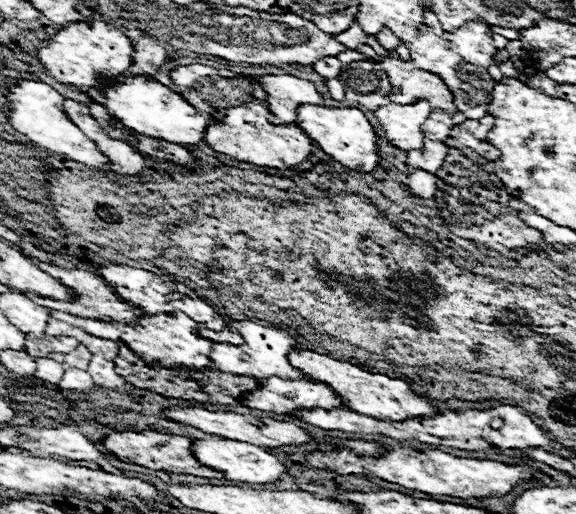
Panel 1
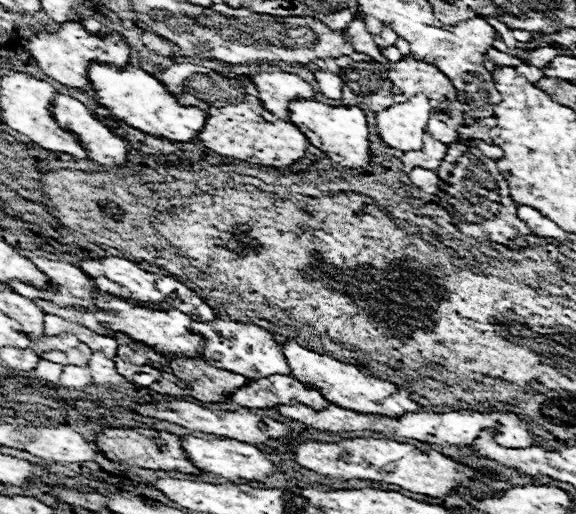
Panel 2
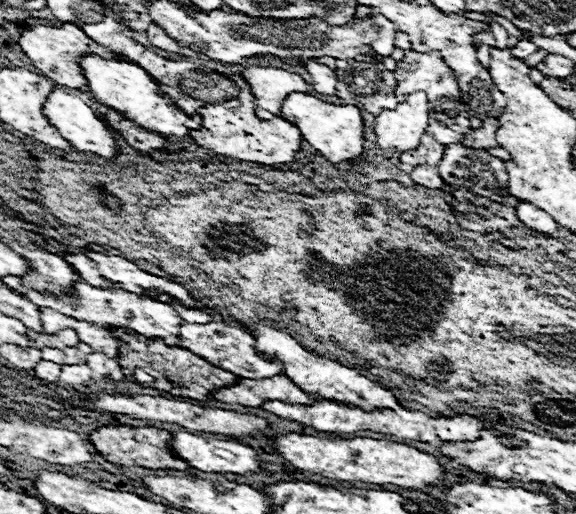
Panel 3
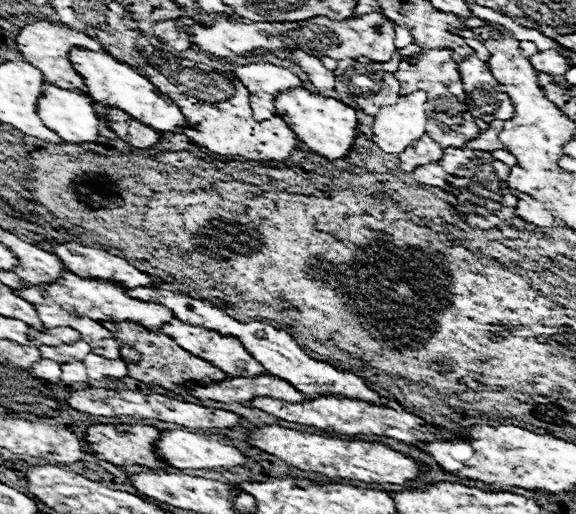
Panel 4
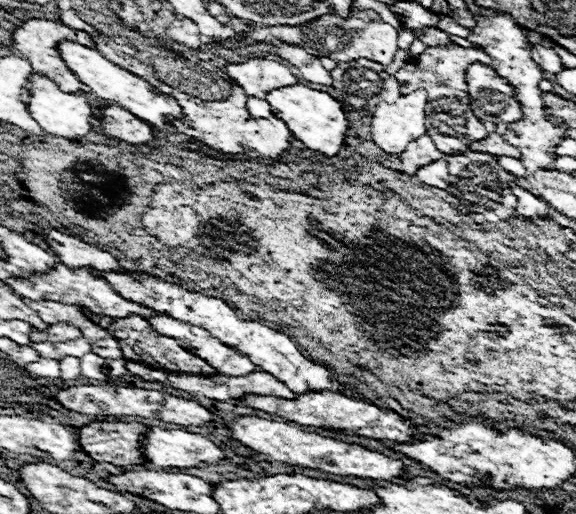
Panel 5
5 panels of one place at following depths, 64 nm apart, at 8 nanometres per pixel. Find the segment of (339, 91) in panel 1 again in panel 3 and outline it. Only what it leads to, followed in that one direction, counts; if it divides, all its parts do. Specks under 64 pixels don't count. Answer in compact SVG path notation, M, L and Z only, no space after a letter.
M314 58L302 62L302 66L310 72L310 76L312 76L312 86L314 86L316 92L320 92L320 94L336 94L336 82L338 82L338 80L336 80L334 70L330 70L328 66L320 64L320 62L314 60Z

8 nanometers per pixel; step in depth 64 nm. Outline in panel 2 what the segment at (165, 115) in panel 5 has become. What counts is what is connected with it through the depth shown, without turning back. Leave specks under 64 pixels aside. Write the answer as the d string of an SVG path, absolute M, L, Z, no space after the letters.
M90 62L88 64L88 78L98 96L98 102L108 108L118 120L132 124L132 128L140 128L142 132L152 132L152 136L168 138L172 142L192 142L196 140L196 132L202 130L206 114L198 108L180 106L170 92L148 72L134 66L116 68L112 64Z

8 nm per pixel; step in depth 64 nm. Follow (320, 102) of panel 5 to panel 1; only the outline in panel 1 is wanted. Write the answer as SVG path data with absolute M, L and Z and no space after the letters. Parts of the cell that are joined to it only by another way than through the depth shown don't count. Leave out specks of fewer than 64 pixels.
M302 104L296 110L296 124L308 132L308 136L324 150L332 160L340 162L342 166L356 170L356 172L372 172L378 164L378 148L376 148L376 134L370 122L366 120L364 112L358 108L330 108L318 104Z

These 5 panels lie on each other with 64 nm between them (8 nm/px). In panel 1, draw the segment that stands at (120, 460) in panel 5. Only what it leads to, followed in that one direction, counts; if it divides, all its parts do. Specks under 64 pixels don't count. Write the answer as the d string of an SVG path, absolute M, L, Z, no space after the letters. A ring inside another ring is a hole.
M144 430L144 432L110 432L106 438L102 438L102 446L114 454L118 460L126 464L138 464L150 470L164 470L164 472L174 472L174 474L192 474L192 476L202 476L202 478L224 478L222 472L204 468L196 462L190 450L190 440L186 436L176 436L176 434L160 434L154 430ZM154 466L168 466L168 468L154 468Z

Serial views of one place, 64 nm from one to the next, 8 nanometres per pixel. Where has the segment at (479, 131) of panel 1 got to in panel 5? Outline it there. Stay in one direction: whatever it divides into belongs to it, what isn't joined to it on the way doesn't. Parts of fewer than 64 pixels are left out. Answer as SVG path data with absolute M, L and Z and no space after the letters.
M498 124L496 132L492 132L486 140L480 142L472 142L470 150L474 152L482 152L482 154L492 154L492 156L512 156L512 158L520 158L520 150L514 148L512 144L508 144L504 140L504 132L508 130L506 124Z

